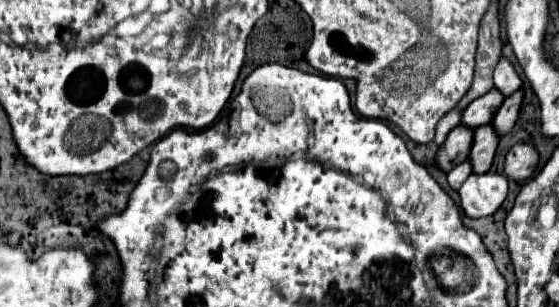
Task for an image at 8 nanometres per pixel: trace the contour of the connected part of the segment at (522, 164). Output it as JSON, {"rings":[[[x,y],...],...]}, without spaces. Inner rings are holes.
{"rings":[[[516,143],[506,155],[504,175],[514,181],[530,179],[538,167],[538,161],[540,161],[540,155],[534,143]]]}

